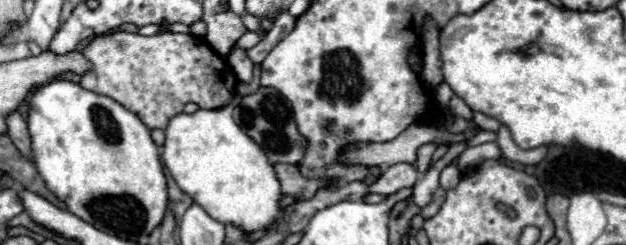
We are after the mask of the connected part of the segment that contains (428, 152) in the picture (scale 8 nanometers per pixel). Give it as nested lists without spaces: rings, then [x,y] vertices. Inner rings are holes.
[[[424,144],[422,148],[418,148],[418,162],[416,162],[416,168],[418,168],[420,172],[426,172],[426,170],[428,170],[428,162],[430,162],[434,150],[436,150],[436,144]]]

